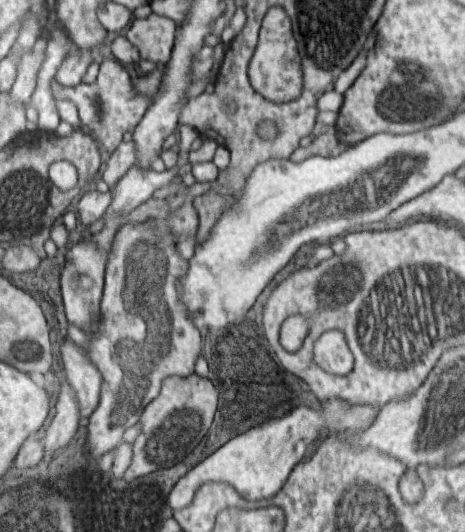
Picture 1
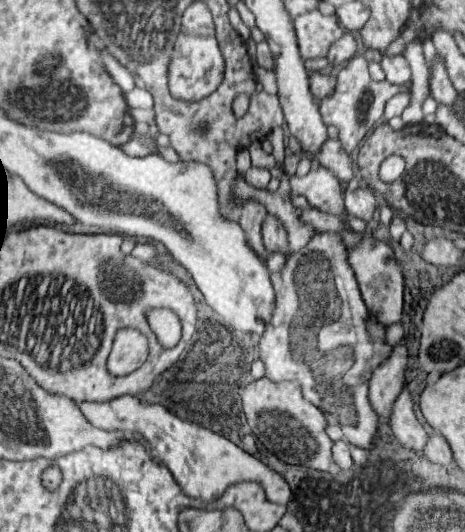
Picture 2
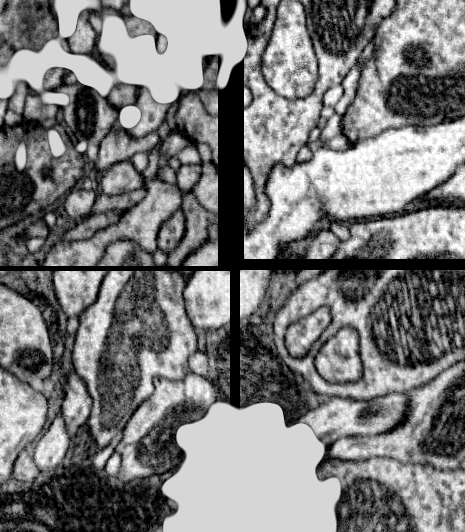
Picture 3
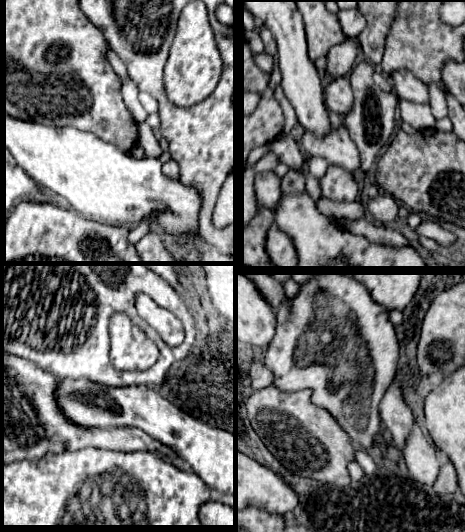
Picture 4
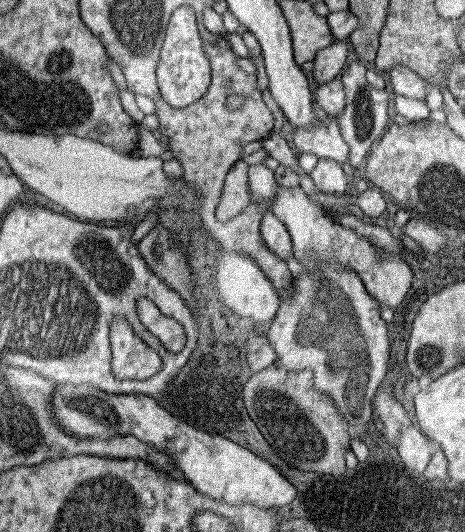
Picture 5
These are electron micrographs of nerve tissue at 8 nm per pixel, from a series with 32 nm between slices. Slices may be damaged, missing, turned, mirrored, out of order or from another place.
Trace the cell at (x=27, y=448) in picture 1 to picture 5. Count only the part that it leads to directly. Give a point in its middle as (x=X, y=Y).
(x=437, y=471)

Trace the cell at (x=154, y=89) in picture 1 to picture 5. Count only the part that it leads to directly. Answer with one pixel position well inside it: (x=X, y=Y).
(x=331, y=96)

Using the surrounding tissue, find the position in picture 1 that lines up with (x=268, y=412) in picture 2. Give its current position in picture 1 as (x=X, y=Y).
(x=191, y=410)

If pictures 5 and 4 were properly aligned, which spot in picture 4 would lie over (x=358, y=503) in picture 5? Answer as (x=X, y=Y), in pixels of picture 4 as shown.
(x=364, y=514)

